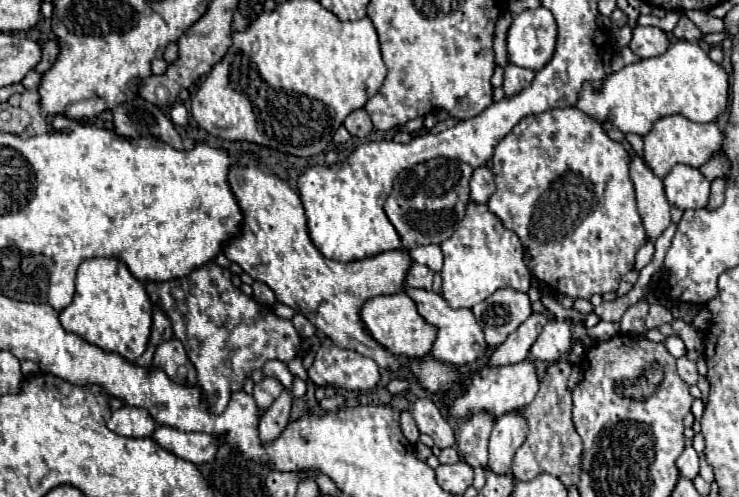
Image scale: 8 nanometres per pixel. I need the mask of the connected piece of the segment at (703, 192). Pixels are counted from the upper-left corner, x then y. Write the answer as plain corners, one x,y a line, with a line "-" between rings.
677,164
663,180
665,194
669,204
687,210
687,208
705,208
709,200
711,182
705,176
687,164

